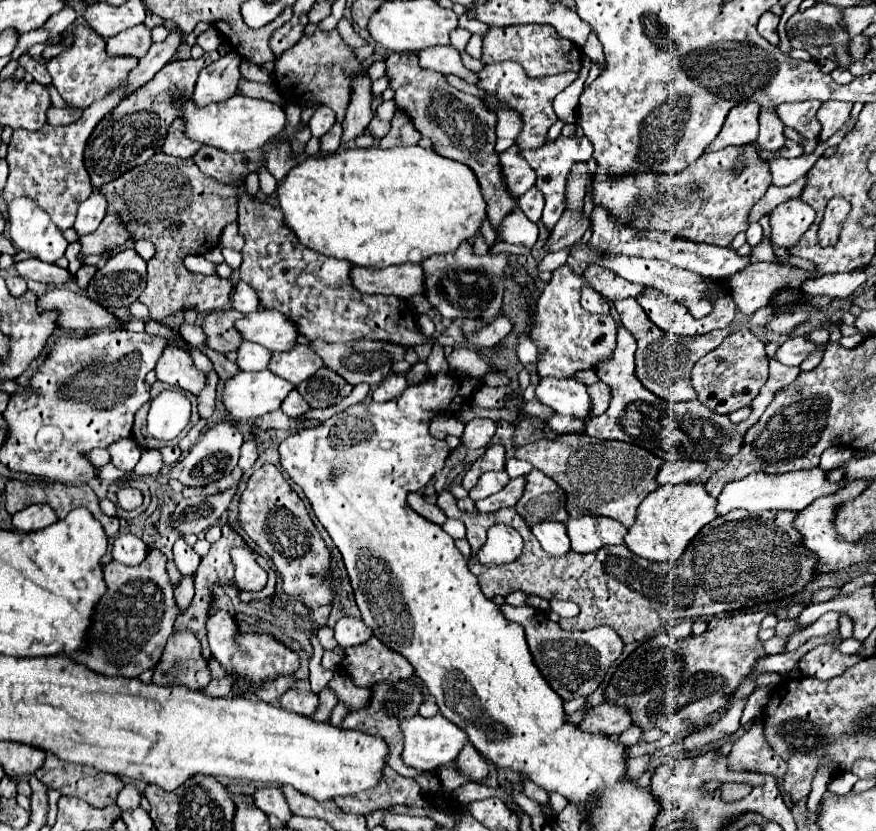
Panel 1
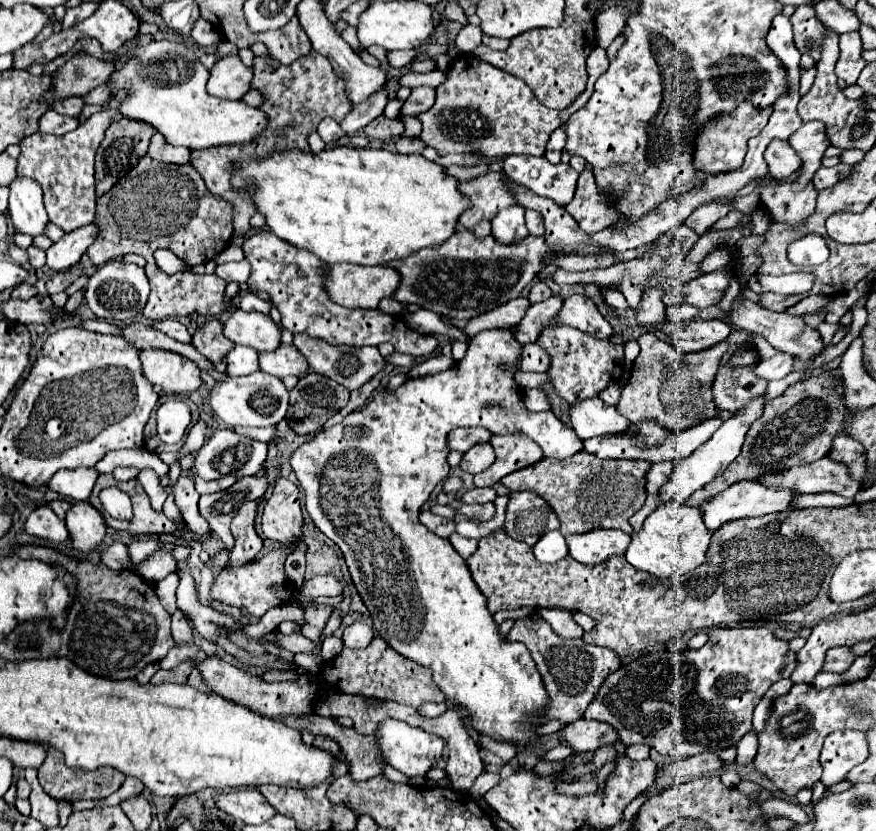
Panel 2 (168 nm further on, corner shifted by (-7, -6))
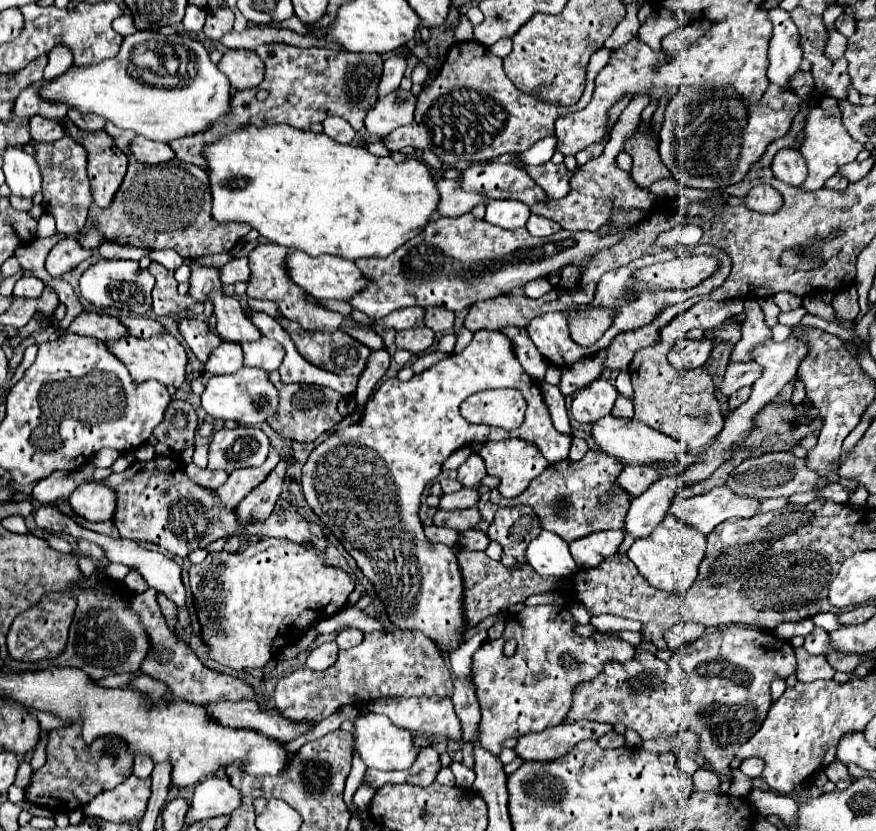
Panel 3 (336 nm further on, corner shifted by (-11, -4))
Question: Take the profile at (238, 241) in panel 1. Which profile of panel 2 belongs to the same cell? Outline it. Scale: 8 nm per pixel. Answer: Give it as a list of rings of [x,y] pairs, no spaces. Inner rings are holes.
[[[229,247],[225,249],[215,258],[217,264],[223,264],[227,262],[239,262],[244,259],[244,253],[240,247]]]

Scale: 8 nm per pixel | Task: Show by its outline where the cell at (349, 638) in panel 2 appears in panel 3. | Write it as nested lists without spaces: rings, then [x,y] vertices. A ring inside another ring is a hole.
[[[345,627],[345,629],[339,631],[339,635],[337,635],[335,641],[337,641],[339,649],[351,649],[351,647],[359,645],[363,641],[363,637],[365,637],[365,633],[361,629],[357,629],[357,627]]]

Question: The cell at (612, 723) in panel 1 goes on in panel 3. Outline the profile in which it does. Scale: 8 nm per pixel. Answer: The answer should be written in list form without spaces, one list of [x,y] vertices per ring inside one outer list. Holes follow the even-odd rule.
[[[575,721],[557,727],[549,727],[541,733],[527,733],[519,739],[515,751],[525,761],[551,761],[569,753],[579,741],[599,741],[605,733],[613,731],[613,725],[597,721]]]

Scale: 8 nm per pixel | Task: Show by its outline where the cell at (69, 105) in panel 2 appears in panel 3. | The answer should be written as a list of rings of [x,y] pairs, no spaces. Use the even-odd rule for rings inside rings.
[[[69,109],[67,117],[83,131],[99,131],[105,129],[103,117],[95,117],[95,113],[79,113],[77,109]]]

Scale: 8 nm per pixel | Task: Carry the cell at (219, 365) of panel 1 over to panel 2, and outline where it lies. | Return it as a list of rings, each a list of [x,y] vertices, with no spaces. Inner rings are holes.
[[[137,321],[127,323],[125,327],[121,327],[121,337],[123,337],[127,343],[131,343],[131,345],[135,345],[135,347],[139,347],[139,349],[149,349],[149,347],[151,347],[151,349],[167,349],[167,351],[181,353],[181,355],[185,355],[185,357],[191,357],[191,361],[197,363],[203,371],[207,371],[215,381],[227,379],[225,373],[217,373],[211,363],[203,361],[201,355],[199,355],[193,347],[189,347],[189,343],[179,343],[179,341],[167,337],[167,335],[161,335],[161,331],[157,333],[155,329],[151,329],[151,327],[145,325],[145,323],[137,323]]]

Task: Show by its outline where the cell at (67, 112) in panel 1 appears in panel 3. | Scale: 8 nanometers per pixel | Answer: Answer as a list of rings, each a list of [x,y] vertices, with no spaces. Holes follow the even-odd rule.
[[[31,117],[31,139],[33,141],[57,141],[61,137],[67,135],[67,131],[63,129],[63,121],[61,119],[45,119],[45,117]]]

